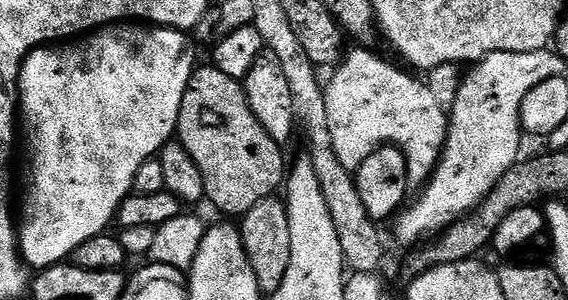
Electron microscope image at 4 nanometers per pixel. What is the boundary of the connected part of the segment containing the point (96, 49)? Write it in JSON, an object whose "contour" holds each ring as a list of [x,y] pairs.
{"contour":[[[112,24],[100,26],[98,30],[68,41],[66,44],[40,46],[32,50],[23,61],[23,71],[19,73],[19,104],[21,111],[21,130],[27,133],[27,150],[31,153],[31,191],[23,198],[23,218],[18,219],[19,252],[28,267],[38,272],[50,266],[66,263],[74,255],[85,240],[93,240],[93,236],[104,233],[110,222],[116,221],[119,205],[132,193],[133,176],[137,176],[137,168],[145,164],[145,160],[156,157],[165,143],[172,141],[179,125],[181,100],[187,91],[187,85],[197,61],[191,55],[192,43],[187,43],[188,35],[182,30],[172,30],[151,24]]]}

